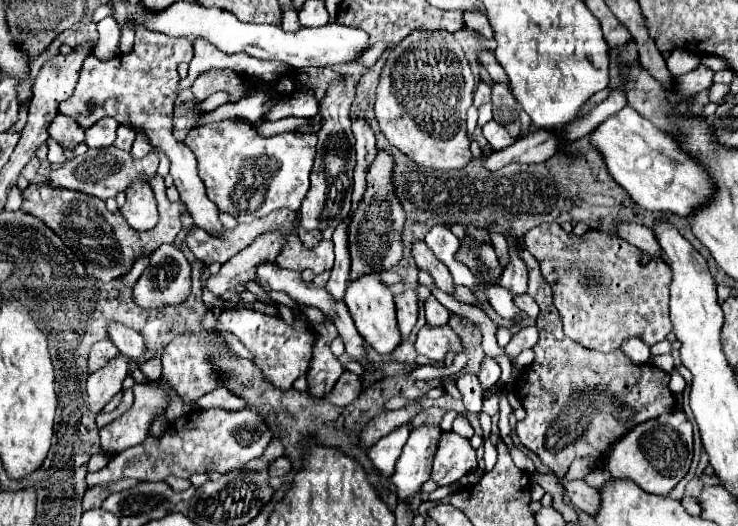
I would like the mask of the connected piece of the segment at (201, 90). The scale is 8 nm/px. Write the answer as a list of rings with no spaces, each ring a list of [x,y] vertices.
[[[208,69],[200,73],[192,85],[194,101],[202,101],[216,91],[226,91],[230,95],[228,103],[238,103],[254,93],[254,83],[234,69]]]

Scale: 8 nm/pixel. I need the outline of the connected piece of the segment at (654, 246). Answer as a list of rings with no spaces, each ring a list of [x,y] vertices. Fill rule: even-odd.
[[[620,225],[620,237],[626,239],[628,243],[632,243],[634,247],[638,247],[642,251],[642,259],[650,261],[654,257],[662,257],[662,249],[660,243],[654,235],[652,229],[644,227],[644,225]]]

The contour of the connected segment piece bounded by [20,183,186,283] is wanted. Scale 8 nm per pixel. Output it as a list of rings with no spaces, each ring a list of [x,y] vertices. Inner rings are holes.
[[[30,183],[24,189],[22,197],[24,197],[24,201],[22,201],[20,209],[24,213],[34,215],[46,227],[50,227],[84,263],[86,273],[104,283],[126,275],[132,269],[132,263],[140,255],[148,255],[148,253],[156,251],[162,243],[174,243],[178,231],[182,229],[180,215],[186,213],[186,205],[182,201],[170,203],[166,199],[166,195],[162,195],[160,197],[162,209],[160,209],[158,225],[150,231],[140,233],[140,231],[134,231],[132,227],[128,227],[128,223],[124,221],[120,211],[110,213],[102,199],[80,193],[80,191],[52,187],[50,183]]]

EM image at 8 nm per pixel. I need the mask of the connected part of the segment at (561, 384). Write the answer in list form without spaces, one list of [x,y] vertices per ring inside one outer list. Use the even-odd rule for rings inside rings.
[[[520,239],[518,255],[528,267],[528,295],[534,297],[534,301],[540,307],[540,315],[536,317],[536,327],[540,333],[538,343],[532,347],[536,353],[534,363],[526,369],[522,379],[516,385],[516,393],[522,399],[522,405],[526,409],[526,419],[516,423],[516,435],[524,447],[534,451],[544,465],[552,469],[556,477],[564,477],[570,463],[578,457],[596,457],[598,461],[604,461],[608,451],[614,447],[614,443],[624,437],[628,431],[632,431],[636,425],[656,419],[662,413],[670,413],[676,407],[674,393],[668,389],[670,375],[662,369],[656,369],[652,365],[634,365],[622,351],[610,351],[610,353],[598,353],[590,351],[570,337],[564,335],[560,317],[556,313],[556,307],[552,305],[552,291],[550,285],[540,277],[540,269],[536,265],[536,259],[524,251],[524,241]]]

